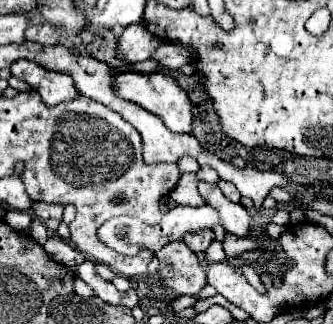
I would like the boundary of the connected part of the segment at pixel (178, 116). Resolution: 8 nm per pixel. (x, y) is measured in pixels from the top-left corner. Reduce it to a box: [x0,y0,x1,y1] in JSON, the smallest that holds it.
[112,71,192,133]

